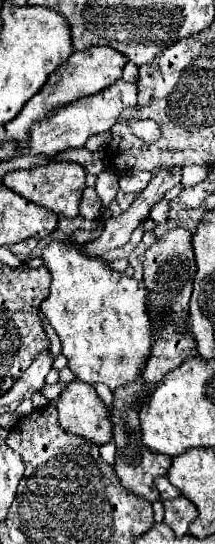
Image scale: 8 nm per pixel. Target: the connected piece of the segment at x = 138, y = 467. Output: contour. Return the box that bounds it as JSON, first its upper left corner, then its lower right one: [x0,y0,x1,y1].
[112,378,170,504]

